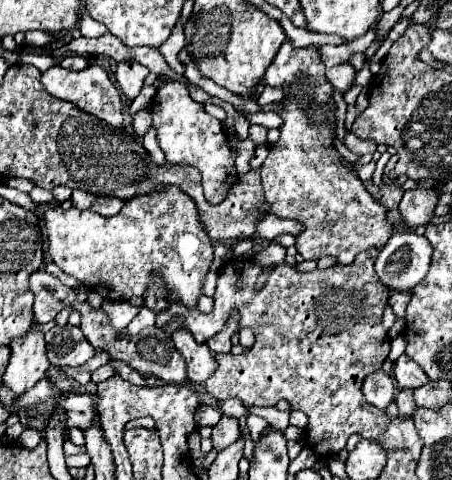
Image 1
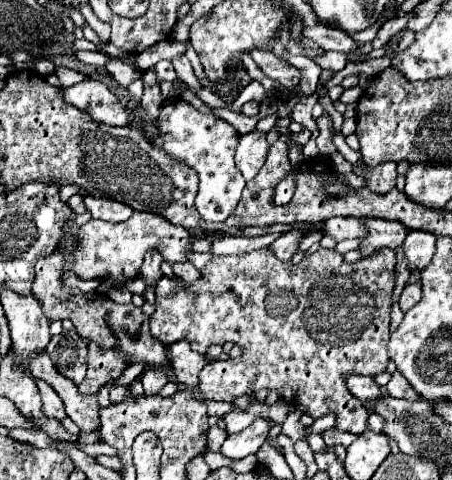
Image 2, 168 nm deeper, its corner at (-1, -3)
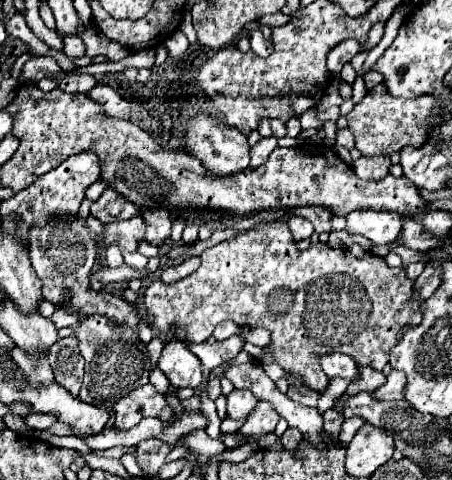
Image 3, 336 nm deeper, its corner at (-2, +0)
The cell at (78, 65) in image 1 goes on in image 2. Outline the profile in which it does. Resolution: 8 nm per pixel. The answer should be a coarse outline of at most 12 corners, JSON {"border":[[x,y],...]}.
{"border":[[58,67],[56,75],[64,87],[86,79],[84,73]]}

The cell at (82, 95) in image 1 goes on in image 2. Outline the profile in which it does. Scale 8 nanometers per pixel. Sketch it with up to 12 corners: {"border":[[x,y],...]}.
{"border":[[98,79],[60,87],[64,101],[106,125],[126,125],[116,95]]}

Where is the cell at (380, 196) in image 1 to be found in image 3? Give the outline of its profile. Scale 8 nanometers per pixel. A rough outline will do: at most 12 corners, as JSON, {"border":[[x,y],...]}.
{"border":[[361,156],[353,162],[363,180],[379,180],[389,174],[389,156]]}

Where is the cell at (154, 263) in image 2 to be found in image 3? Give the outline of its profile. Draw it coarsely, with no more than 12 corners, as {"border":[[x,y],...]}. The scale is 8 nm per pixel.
{"border":[[165,206],[141,208],[145,240],[163,246],[171,236]]}

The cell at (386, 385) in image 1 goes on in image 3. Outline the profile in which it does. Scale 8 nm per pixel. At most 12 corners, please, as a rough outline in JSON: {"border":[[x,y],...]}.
{"border":[[341,352],[319,356],[323,372],[355,380],[357,364]]}

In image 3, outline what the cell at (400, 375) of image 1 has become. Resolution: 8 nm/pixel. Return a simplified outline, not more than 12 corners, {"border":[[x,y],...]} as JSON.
{"border":[[391,370],[387,382],[373,392],[375,400],[403,398],[405,374]]}

